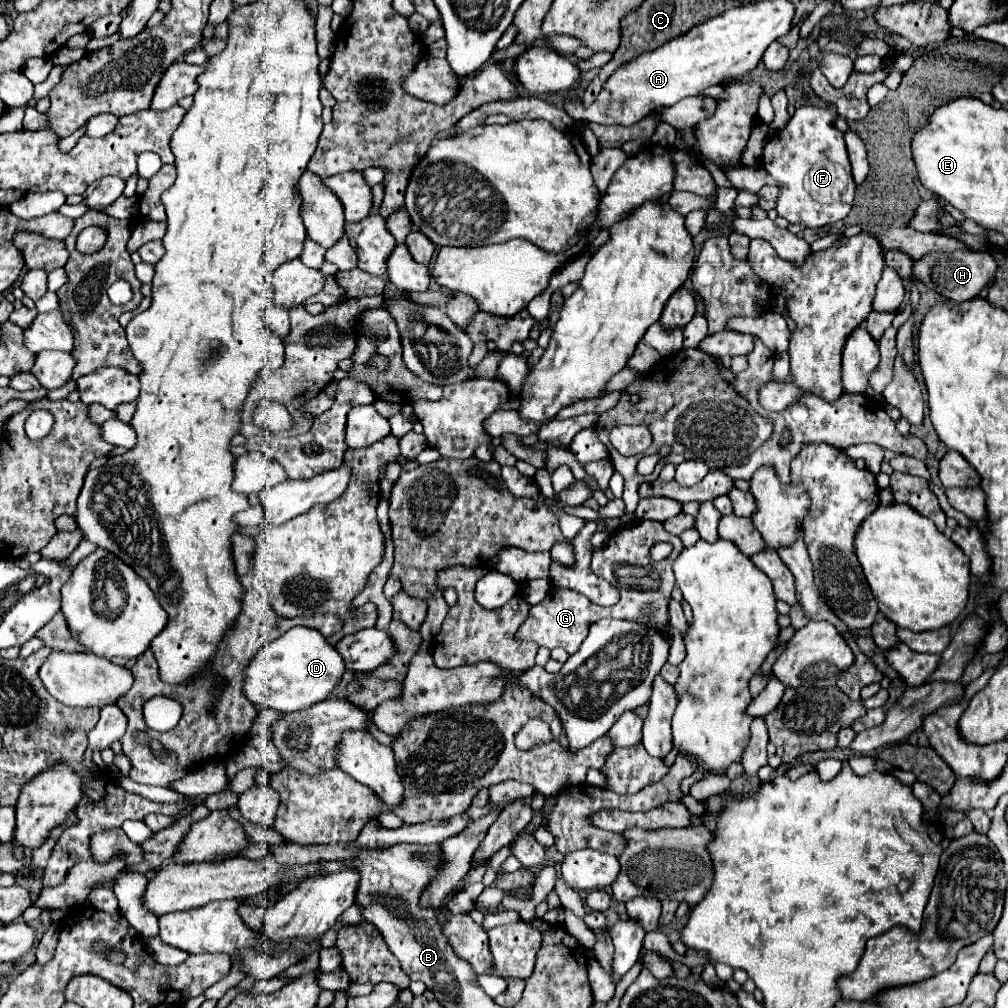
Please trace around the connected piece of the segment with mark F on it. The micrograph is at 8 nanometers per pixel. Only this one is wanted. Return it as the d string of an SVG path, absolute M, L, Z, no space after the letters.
M802 105L802 107L798 107L796 117L792 117L788 121L788 125L782 131L774 133L770 137L770 141L764 145L762 165L778 181L776 211L780 217L788 219L790 223L802 223L810 229L826 227L826 225L832 225L832 223L844 219L848 215L848 211L852 209L856 183L852 179L844 137L842 137L842 131L838 131L834 127L834 117L836 117L834 105L830 105L826 109Z

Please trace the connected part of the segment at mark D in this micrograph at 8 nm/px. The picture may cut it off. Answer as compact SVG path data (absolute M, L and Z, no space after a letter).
M292 627L276 643L264 647L246 669L244 695L260 709L270 707L280 713L308 709L330 697L344 675L344 659L328 639L312 627Z

